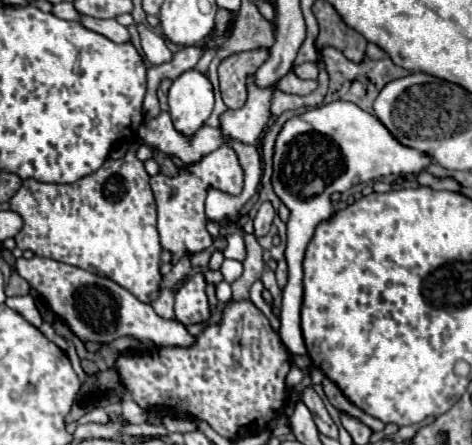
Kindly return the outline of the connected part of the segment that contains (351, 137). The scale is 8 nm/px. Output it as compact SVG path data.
M335 101L325 107L313 107L307 109L307 113L301 113L285 123L281 129L277 143L275 143L275 157L273 157L273 189L279 195L279 199L289 207L291 217L287 221L287 265L289 265L289 283L283 291L283 307L281 307L281 339L287 345L287 349L295 355L305 355L305 341L301 333L301 303L303 303L303 255L307 249L307 243L311 241L315 229L319 223L327 221L333 215L331 207L331 193L333 191L347 191L357 183L365 183L371 179L379 179L385 175L411 175L425 171L433 159L419 151L411 149L403 143L399 143L389 129L373 115L357 107L355 103L347 101Z

